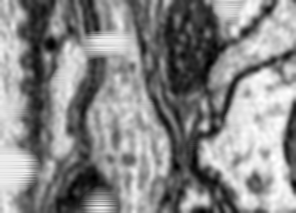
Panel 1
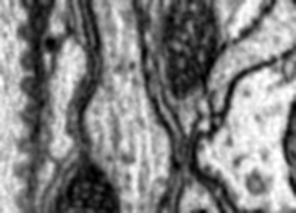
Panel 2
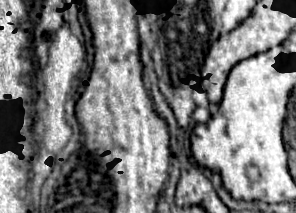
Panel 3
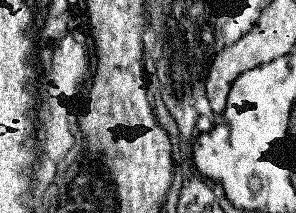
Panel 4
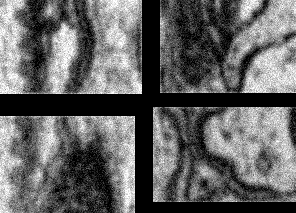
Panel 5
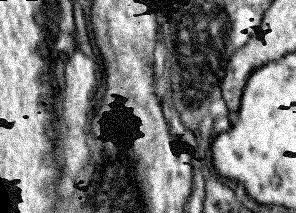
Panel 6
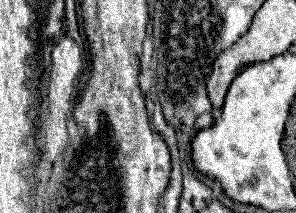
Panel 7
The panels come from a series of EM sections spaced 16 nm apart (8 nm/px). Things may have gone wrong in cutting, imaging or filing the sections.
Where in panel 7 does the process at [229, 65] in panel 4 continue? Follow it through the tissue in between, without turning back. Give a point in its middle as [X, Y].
[275, 27]

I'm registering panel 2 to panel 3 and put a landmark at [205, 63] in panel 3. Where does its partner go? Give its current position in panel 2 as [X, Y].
[209, 73]

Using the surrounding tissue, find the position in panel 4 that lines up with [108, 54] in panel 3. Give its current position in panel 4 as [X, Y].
[112, 63]

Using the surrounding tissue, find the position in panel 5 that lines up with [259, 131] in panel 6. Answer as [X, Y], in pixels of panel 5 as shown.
[250, 113]

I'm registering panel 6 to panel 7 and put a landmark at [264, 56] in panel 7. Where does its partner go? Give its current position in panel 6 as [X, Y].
[276, 54]

